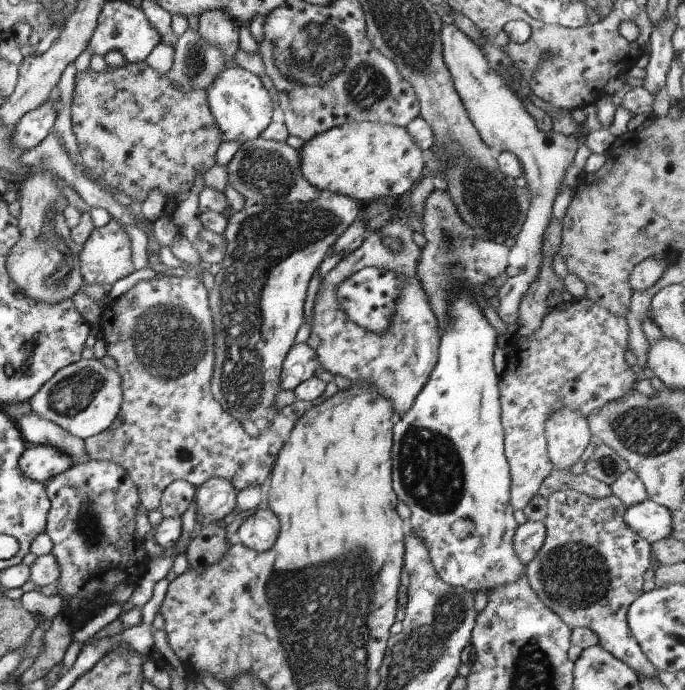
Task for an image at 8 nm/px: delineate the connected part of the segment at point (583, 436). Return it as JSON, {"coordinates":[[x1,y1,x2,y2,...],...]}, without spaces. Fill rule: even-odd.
{"coordinates":[[568,408,556,410,544,420,544,435,552,468,569,473,592,440,586,418]]}

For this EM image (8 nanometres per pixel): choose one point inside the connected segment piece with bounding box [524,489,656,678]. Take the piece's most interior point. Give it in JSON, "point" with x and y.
{"point":[589,570]}

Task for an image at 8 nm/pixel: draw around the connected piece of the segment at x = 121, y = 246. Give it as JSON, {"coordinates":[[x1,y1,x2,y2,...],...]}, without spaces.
{"coordinates":[[110,220,104,226,94,228,87,240,83,242,78,258,84,285,113,285,119,278,125,278,134,271,129,250,129,237,115,220]]}

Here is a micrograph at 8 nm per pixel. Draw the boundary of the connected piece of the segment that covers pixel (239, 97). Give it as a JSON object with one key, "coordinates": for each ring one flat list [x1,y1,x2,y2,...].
{"coordinates":[[235,64,230,66,225,66,221,69,211,81,211,84,206,88,206,101,215,119,215,124,219,127,222,137,225,141,236,140,239,143,244,143,245,141,255,140,263,130,265,130,267,124,271,120,271,98,269,94,265,91,259,77,239,68]]}

